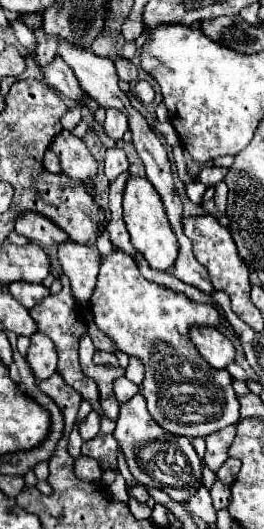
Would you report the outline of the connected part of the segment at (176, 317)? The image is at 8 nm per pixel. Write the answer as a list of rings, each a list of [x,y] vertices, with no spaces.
[[[113,250],[103,258],[91,310],[95,324],[115,340],[121,352],[141,358],[145,366],[141,394],[147,400],[149,414],[161,428],[177,436],[205,438],[239,422],[239,402],[229,372],[211,368],[187,336],[193,324],[219,324],[213,306],[193,302],[185,294],[145,280],[129,254]]]

